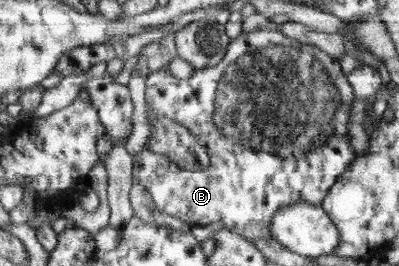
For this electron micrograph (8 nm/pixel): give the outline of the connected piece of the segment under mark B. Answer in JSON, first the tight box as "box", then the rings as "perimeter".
{"box":[133,30,357,240],"perimeter":[[[255,30],[254,32],[249,32],[247,34],[242,33],[238,36],[238,38],[232,40],[230,46],[228,47],[228,54],[218,66],[210,67],[203,71],[195,71],[193,76],[191,76],[189,79],[179,79],[175,75],[172,75],[169,69],[162,69],[158,72],[155,72],[154,74],[145,77],[147,87],[146,103],[148,104],[149,109],[147,112],[148,116],[158,116],[158,121],[160,121],[160,117],[163,116],[164,118],[169,118],[170,120],[178,122],[184,127],[187,127],[191,132],[193,132],[193,134],[195,134],[195,138],[198,138],[201,146],[203,146],[207,150],[210,156],[210,166],[205,171],[189,171],[181,169],[179,166],[176,166],[177,164],[171,158],[167,158],[165,154],[157,154],[155,150],[151,150],[151,144],[148,141],[145,144],[145,150],[133,156],[134,180],[138,180],[138,182],[141,182],[146,188],[149,189],[149,191],[151,191],[151,195],[153,195],[153,201],[157,203],[157,207],[159,207],[159,209],[161,209],[163,213],[173,215],[191,224],[205,226],[206,224],[213,224],[213,222],[221,222],[223,226],[227,229],[237,234],[241,234],[243,237],[249,238],[249,240],[253,238],[271,239],[273,238],[273,230],[271,230],[271,224],[273,224],[273,217],[277,216],[277,211],[279,211],[279,209],[285,208],[285,206],[287,205],[295,205],[297,203],[321,205],[322,202],[325,200],[325,197],[328,196],[328,192],[332,190],[332,187],[334,185],[336,185],[336,180],[340,177],[341,174],[344,174],[348,170],[348,167],[351,166],[351,164],[353,164],[355,160],[357,160],[357,153],[355,152],[355,150],[353,150],[353,148],[351,148],[351,144],[349,144],[349,138],[347,135],[347,132],[349,132],[349,116],[347,115],[349,114],[349,110],[351,110],[351,104],[353,104],[353,101],[356,99],[356,96],[354,94],[355,90],[353,90],[352,84],[350,83],[350,77],[343,74],[343,70],[341,70],[341,64],[339,64],[339,61],[333,58],[333,56],[327,55],[319,47],[315,47],[306,43],[299,43],[296,39],[291,39],[289,36],[284,35],[281,31],[276,32],[273,30]]]}

